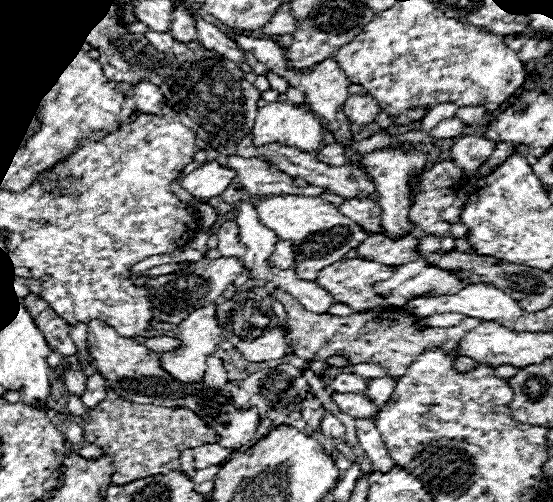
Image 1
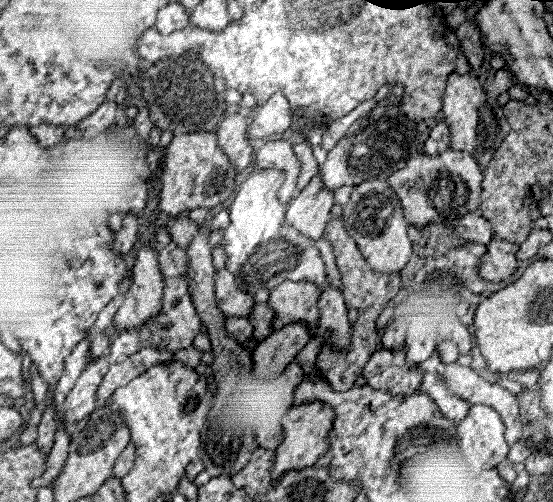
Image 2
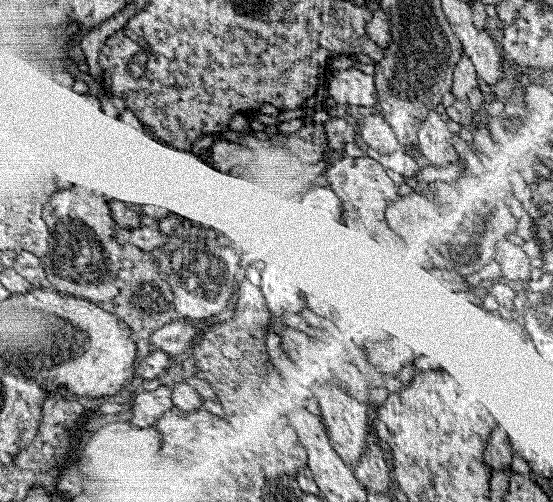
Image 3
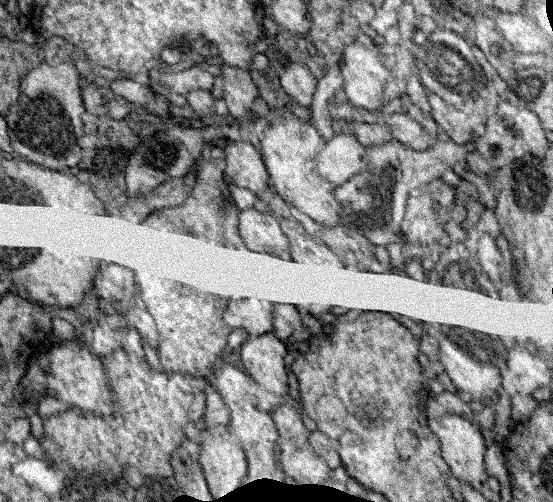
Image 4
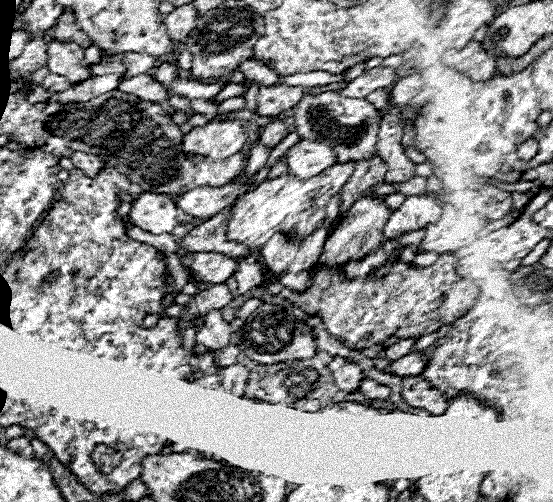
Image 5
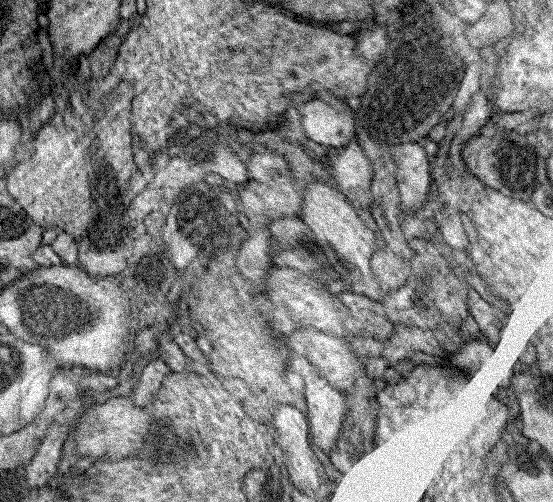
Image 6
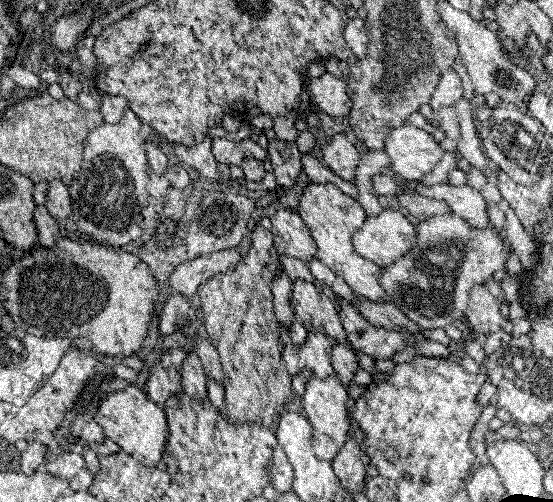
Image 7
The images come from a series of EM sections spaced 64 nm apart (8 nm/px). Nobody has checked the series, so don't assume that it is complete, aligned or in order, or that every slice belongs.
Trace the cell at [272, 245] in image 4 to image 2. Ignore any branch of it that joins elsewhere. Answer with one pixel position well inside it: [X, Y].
[298, 302]

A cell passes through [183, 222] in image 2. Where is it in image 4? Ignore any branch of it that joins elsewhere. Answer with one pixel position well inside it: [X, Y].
[374, 135]

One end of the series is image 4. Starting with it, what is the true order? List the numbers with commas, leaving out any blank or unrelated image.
4, 7, 3, 5, 6, 1, 2

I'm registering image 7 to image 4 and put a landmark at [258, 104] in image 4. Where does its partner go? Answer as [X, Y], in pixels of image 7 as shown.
[304, 178]

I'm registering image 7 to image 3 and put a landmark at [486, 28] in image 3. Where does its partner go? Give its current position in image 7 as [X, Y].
[482, 36]

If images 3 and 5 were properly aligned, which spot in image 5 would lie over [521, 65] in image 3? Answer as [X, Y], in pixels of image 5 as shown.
[145, 27]

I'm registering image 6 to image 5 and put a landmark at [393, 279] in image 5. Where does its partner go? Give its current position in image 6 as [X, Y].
[271, 345]

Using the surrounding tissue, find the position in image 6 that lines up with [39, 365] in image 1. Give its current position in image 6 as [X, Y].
[76, 49]

